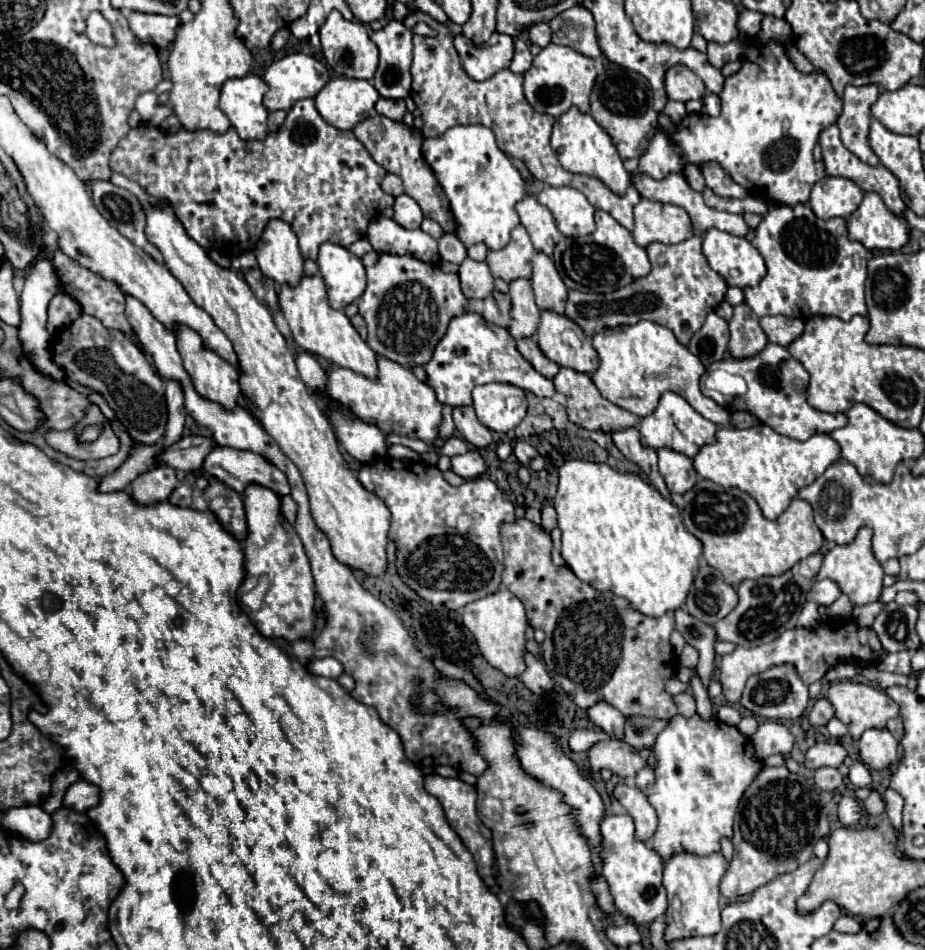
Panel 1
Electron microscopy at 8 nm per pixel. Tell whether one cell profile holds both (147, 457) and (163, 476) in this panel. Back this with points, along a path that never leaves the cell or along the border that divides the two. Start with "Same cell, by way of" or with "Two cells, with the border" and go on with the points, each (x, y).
Two cells, with the border (128, 490), (133, 480), (159, 466), (170, 466), (178, 473)

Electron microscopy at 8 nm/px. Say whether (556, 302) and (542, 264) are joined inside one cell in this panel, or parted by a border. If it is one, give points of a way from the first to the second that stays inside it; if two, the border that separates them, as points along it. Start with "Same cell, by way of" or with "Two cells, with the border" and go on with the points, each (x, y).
Same cell, by way of (555, 282)

